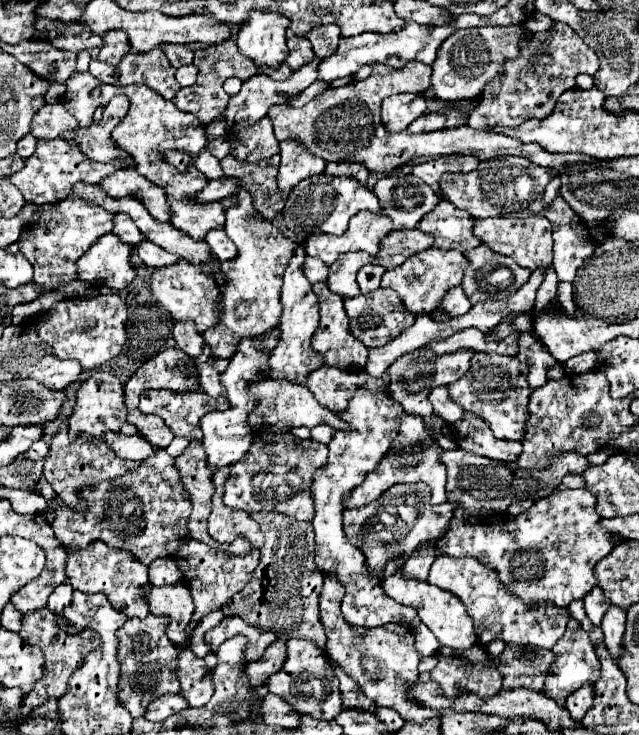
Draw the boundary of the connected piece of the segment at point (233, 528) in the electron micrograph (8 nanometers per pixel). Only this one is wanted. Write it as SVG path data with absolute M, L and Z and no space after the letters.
M229 466L219 468L225 472L217 472L213 478L215 484L215 496L213 496L213 510L209 516L209 534L213 540L221 544L229 544L235 538L243 536L253 546L263 546L263 532L259 530L259 524L251 520L251 516L243 510L233 510L223 504L223 484L229 476Z

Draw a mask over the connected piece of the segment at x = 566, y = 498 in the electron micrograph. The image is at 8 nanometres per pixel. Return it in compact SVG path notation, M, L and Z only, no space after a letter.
M585 488L563 490L535 502L529 512L519 516L483 514L455 518L453 528L439 538L437 548L455 558L469 554L483 566L497 570L499 580L527 604L555 602L555 606L569 606L597 586L595 566L615 548L613 534L599 528L599 520L591 492Z

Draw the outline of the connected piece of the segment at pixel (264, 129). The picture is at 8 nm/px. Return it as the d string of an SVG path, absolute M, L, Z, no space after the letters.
M267 116L259 120L259 124L253 124L231 138L231 156L241 162L259 162L273 154L279 154L279 140L275 140Z

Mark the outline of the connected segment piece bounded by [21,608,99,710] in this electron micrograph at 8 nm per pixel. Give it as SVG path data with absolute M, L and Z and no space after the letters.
M41 608L39 612L23 614L21 626L23 626L21 636L25 638L25 642L37 644L45 654L45 674L25 698L25 710L33 710L33 708L41 706L43 702L47 702L49 698L59 700L67 692L67 682L69 682L71 674L83 664L85 656L99 646L99 634L93 632L93 630L85 630L81 634L75 634L75 636L69 636L69 634L61 632L61 628L57 628L55 614L49 608Z

